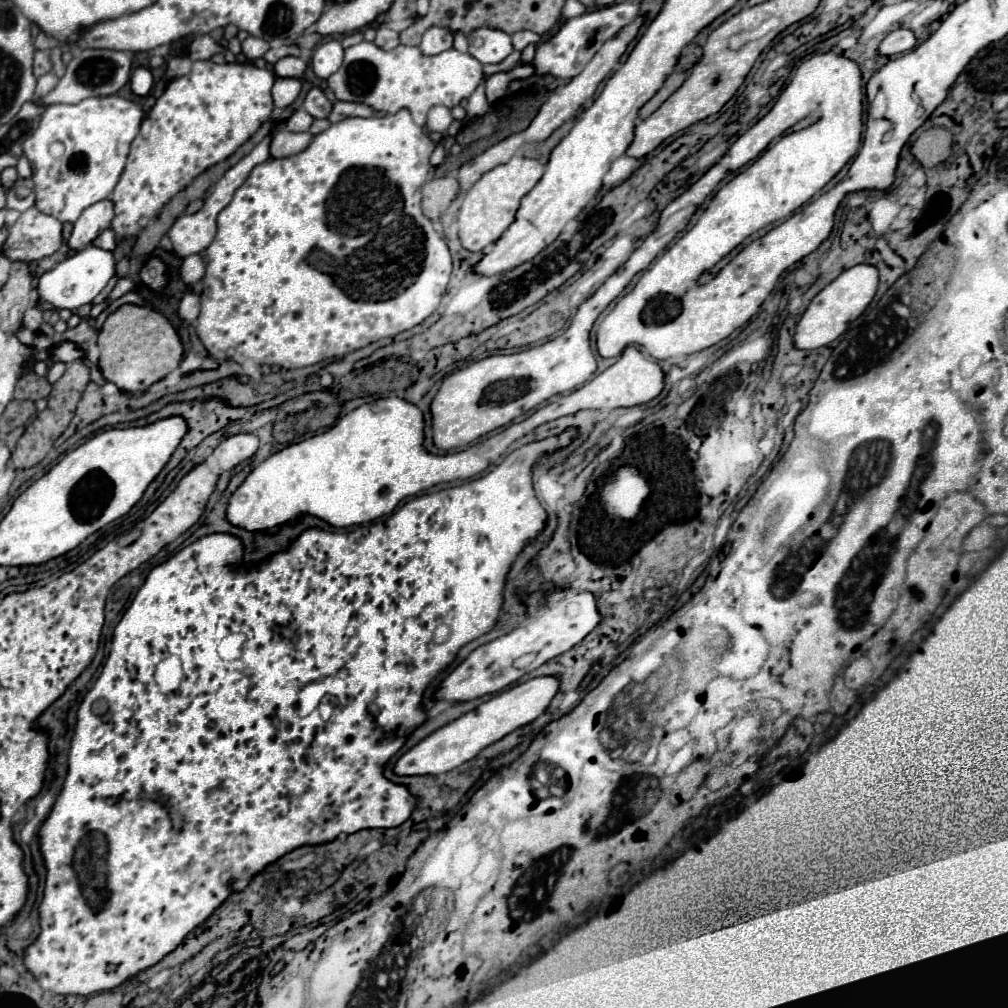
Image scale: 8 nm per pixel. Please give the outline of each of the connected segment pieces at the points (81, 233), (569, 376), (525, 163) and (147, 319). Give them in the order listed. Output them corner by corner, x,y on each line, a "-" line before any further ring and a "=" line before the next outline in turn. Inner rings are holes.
110,198
100,200
92,204
84,214
76,220
72,236
68,238
68,246
72,250
86,248
102,230
110,228
110,222
114,218
114,202
=
664,224
658,226
656,232
652,232
640,248
636,248
632,252
632,256
588,298
580,304
576,316
572,318
572,324
570,328
554,338
554,340
548,340
546,344
542,346
534,346
530,350
522,350
522,352
516,352
516,354
506,354
506,356
490,356
490,358
484,358
480,362
474,362
450,376
444,378
438,394
434,396
432,404
430,404
430,412
432,412
432,442
436,448
440,450
452,450
452,448
460,448
460,446
466,446
470,442
474,442
476,438
500,428
500,426
506,426
508,422
512,422
514,418
518,418
520,414
532,410
534,406
542,404
544,400
556,396
556,394
562,394
562,392
572,392
576,390
578,386
582,386
596,370
596,360
594,360
594,352
590,348
590,330
596,322
596,318
604,312
604,308
628,286
630,278
634,278
640,270
644,270
644,266
650,266
650,262
668,246
668,242
676,236
676,234
660,234
660,228
=
512,156
506,164
500,164
488,170
486,174
482,174
482,178
464,196
458,212
460,244
466,250
478,252
490,246
492,242
496,242
496,238
500,238
500,234
512,224
522,196
536,186
542,174
544,174
544,166
538,160
522,158
522,156
=
124,304
106,318
98,334
98,346
98,366
102,370
102,376
128,394
142,394
150,384
168,376
178,368
184,354
180,336
170,326
166,316
148,306
136,304

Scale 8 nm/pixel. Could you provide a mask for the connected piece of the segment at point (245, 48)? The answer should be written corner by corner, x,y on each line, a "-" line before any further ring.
248,36
244,42
242,42
242,52
246,58
262,58
266,52
270,50
268,42
264,42
262,38
256,38
256,36

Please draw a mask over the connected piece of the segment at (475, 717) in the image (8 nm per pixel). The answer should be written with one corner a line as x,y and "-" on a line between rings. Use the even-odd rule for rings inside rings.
538,676
538,678
530,678
522,684
516,684
508,690
492,696
490,700
482,702
476,710
438,728
436,732
432,732
430,736
420,740
414,748
410,748
406,754
402,754
398,758
398,762
394,764
394,774
396,776
424,776
424,774
436,776
436,774
450,772
452,768
472,760
480,750
484,750
486,746
504,738
512,730
536,720
546,710
546,706
550,704
550,700
554,698
556,692
558,692
556,678

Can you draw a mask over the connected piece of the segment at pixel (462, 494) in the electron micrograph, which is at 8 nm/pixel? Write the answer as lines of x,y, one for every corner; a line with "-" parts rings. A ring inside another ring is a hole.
566,430
566,432
562,432
562,434
560,434
560,436
556,436
556,438
546,438
546,440
540,440
540,442
530,442
530,444
526,444
526,446
522,446
522,448
518,448
518,450
514,450
514,452
512,452
512,454
508,454
508,456
506,456
506,458
504,458
504,460
502,460
502,462
500,462
500,464
498,464
498,466
494,466
494,470
490,470
490,472
488,472
488,474
484,474
484,476
482,476
482,478
476,478
476,480
472,480
472,482
466,482
466,484
462,484
462,486
456,486
456,488
448,488
448,490
440,490
440,492
434,492
434,494
424,494
424,496
418,496
418,498
412,498
412,500
410,500
410,502
406,502
406,504
404,504
404,506
402,506
402,508
398,508
398,510
396,510
396,512
394,512
394,514
392,514
392,516
388,516
388,518
386,518
386,520
378,520
378,522
372,522
372,524
368,524
368,526
360,526
360,528
354,528
354,530
348,530
348,532
322,532
322,530
306,530
306,532
302,532
302,534
300,534
300,536
298,536
298,540
296,540
296,542
294,542
294,544
292,544
292,546
290,546
290,548
288,548
288,552
282,552
282,554
276,554
276,556
272,556
272,558
270,558
270,560
268,560
268,562
264,562
264,564
262,564
262,566
260,566
260,568
258,568
258,570
236,570
236,572
230,572
230,564
240,564
240,558
242,558
242,544
240,544
240,540
238,540
238,538
234,538
234,536
228,536
228,534
210,534
210,536
204,536
204,538
200,538
200,540
196,540
196,542
194,542
194,544
190,544
190,546
186,546
186,548
184,548
184,550
180,550
180,552
178,552
178,554
176,554
176,556
172,556
172,558
170,558
170,560
166,560
166,562
164,562
164,564
160,564
160,566
156,566
156,568
152,568
152,572
150,572
150,574
148,574
148,578
146,578
146,582
144,582
144,584
142,584
142,588
140,588
140,590
138,590
138,594
136,594
136,598
134,598
134,600
132,600
132,604
130,604
130,608
128,608
128,610
126,610
126,614
124,614
124,616
122,616
122,620
120,620
120,624
118,624
118,626
116,626
116,628
114,628
114,636
112,636
112,646
110,646
110,654
108,654
108,660
106,660
106,664
104,664
104,668
102,668
102,674
100,674
100,678
98,678
98,680
96,680
96,684
94,684
94,688
92,688
92,690
90,690
90,692
88,692
88,694
86,694
86,696
84,696
84,700
82,700
82,704
80,704
80,708
78,708
78,720
76,720
76,726
74,726
74,736
72,736
72,742
70,742
70,754
68,754
68,774
66,774
66,780
64,780
64,786
62,786
62,790
60,790
60,794
58,794
58,798
56,798
56,802
54,802
54,808
52,808
52,812
50,812
50,816
48,816
48,818
46,818
46,820
44,820
44,824
42,824
42,828
40,828
40,832
38,832
38,840
40,840
40,852
42,852
42,858
44,858
44,864
46,864
46,886
44,886
44,898
42,898
42,904
40,904
40,908
38,908
38,912
40,912
40,934
38,934
38,938
36,938
36,940
34,940
34,942
32,942
32,944
30,944
30,946
26,946
26,948
24,948
24,958
22,958
22,960
24,960
24,966
26,966
26,968
28,968
28,970
30,970
30,972
32,972
32,976
34,976
34,978
36,978
36,980
38,980
38,984
40,984
40,986
42,986
42,988
44,988
44,990
50,990
50,992
54,992
54,994
64,994
64,996
68,996
68,994
76,994
76,996
88,996
88,994
94,994
94,992
104,992
104,990
112,990
112,988
116,988
116,986
120,986
120,984
122,984
122,982
124,982
124,980
128,980
128,978
130,978
130,976
134,976
134,974
138,974
138,972
142,972
142,970
146,970
146,968
150,968
150,966
154,966
154,964
156,964
156,962
160,962
160,960
162,960
162,958
164,958
164,956
166,956
166,954
168,954
168,952
172,952
172,950
174,950
174,948
176,948
176,946
178,946
178,944
180,944
180,942
182,942
182,940
184,940
184,938
186,938
186,934
188,934
188,932
192,932
192,930
194,930
194,928
196,928
196,926
198,926
198,924
202,924
202,922
204,922
204,920
206,920
206,918
208,918
208,916
210,916
210,914
212,914
212,912
214,912
214,910
216,910
216,908
218,908
218,906
220,906
220,904
222,904
222,902
224,902
224,900
226,900
226,896
228,896
228,894
230,894
230,892
232,892
232,888
234,888
234,890
242,890
242,888
244,888
244,886
246,886
246,884
248,884
248,880
250,880
250,878
252,878
252,876
254,876
254,874
258,874
258,872
260,872
260,870
262,870
262,868
264,868
264,866
268,866
268,864
270,864
270,862
276,862
276,858
280,858
280,856
284,856
284,854
286,854
286,852
288,852
288,850
294,850
294,848
296,848
296,846
304,846
304,844
322,844
322,842
330,842
330,840
334,840
334,838
336,838
336,836
338,836
338,834
340,834
340,832
346,832
346,834
352,834
352,832
356,832
356,830
362,830
362,828
392,828
392,826
400,826
400,824
402,824
402,822
404,822
404,820
408,820
408,816
410,816
410,814
412,814
412,810
414,810
414,804
416,804
416,800
414,800
414,798
412,798
412,796
410,796
410,794
408,794
408,790
406,790
406,788
404,788
404,786
396,786
396,784
392,784
392,782
388,782
388,780
386,780
386,778
384,778
384,774
382,774
382,768
384,768
384,764
386,764
386,762
388,762
388,760
390,760
390,758
392,758
392,756
394,756
394,754
396,754
396,752
398,752
398,750
400,750
400,748
402,748
402,744
404,744
404,740
406,740
406,738
408,738
408,734
410,734
410,732
412,732
412,730
414,730
414,728
416,728
416,726
420,726
420,724
422,724
422,722
424,722
424,720
426,720
426,714
424,714
424,712
422,712
422,708
420,708
420,702
422,702
422,692
424,692
424,690
426,690
426,686
428,686
428,682
430,682
430,680
432,680
432,678
434,678
434,676
436,676
436,674
438,674
438,672
442,672
442,670
444,670
444,668
446,668
446,666
448,666
448,664
450,664
450,662
452,662
452,660
454,660
454,650
460,650
460,648
462,648
462,646
464,646
464,644
468,644
468,642
470,642
470,640
474,640
474,638
478,638
478,636
482,636
482,634
486,634
486,632
488,632
488,630
490,630
490,628
492,628
492,626
494,626
494,624
496,624
496,618
498,618
498,614
500,614
500,606
502,606
502,588
504,588
504,578
506,578
506,574
508,574
508,570
510,570
510,566
512,566
512,562
514,562
514,558
516,558
516,556
518,556
518,552
520,552
520,550
522,550
522,546
524,546
524,542
526,542
526,540
530,540
530,538
534,538
534,536
536,536
536,534
538,534
538,532
540,532
540,530
542,530
542,528
544,528
544,522
546,522
546,512
544,512
544,508
542,508
542,506
540,506
540,504
538,504
538,500
536,500
536,496
534,496
534,488
532,488
532,474
530,474
530,472
532,472
532,464
534,464
534,462
536,462
536,460
538,460
538,456
540,456
540,454
544,454
544,452
552,452
552,450
556,450
556,448
562,448
562,446
568,446
568,444
570,444
570,442
572,442
572,438
574,438
574,434
576,434
576,430
-
328,678
330,678
330,680
332,680
332,682
334,682
334,680
336,680
336,682
338,682
338,680
340,680
340,682
344,682
344,684
346,684
346,690
344,690
344,694
340,694
340,696
334,696
334,694
332,694
332,692
326,692
326,696
322,696
322,698
320,698
320,702
318,702
318,700
314,700
314,702
316,702
316,704
312,704
312,706
304,706
304,704
302,704
302,702
300,702
300,690
302,690
302,688
308,688
308,686
312,686
312,684
322,684
322,686
324,686
324,688
326,688
326,680
328,680
-
323,697
336,697
336,707
335,707
335,706
334,706
334,705
333,705
333,704
332,704
332,703
331,703
331,702
324,702
324,701
323,701
-
304,708
312,708
312,710
310,710
310,712
308,712
308,714
302,714
302,710
304,710
-
224,874
226,874
226,876
230,876
230,878
234,878
234,886
232,886
232,884
226,884
226,882
224,882

